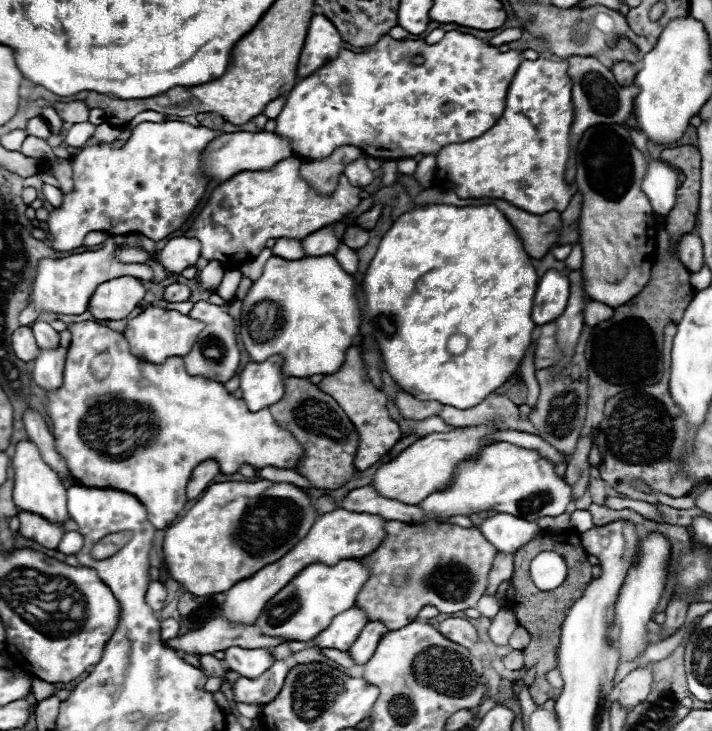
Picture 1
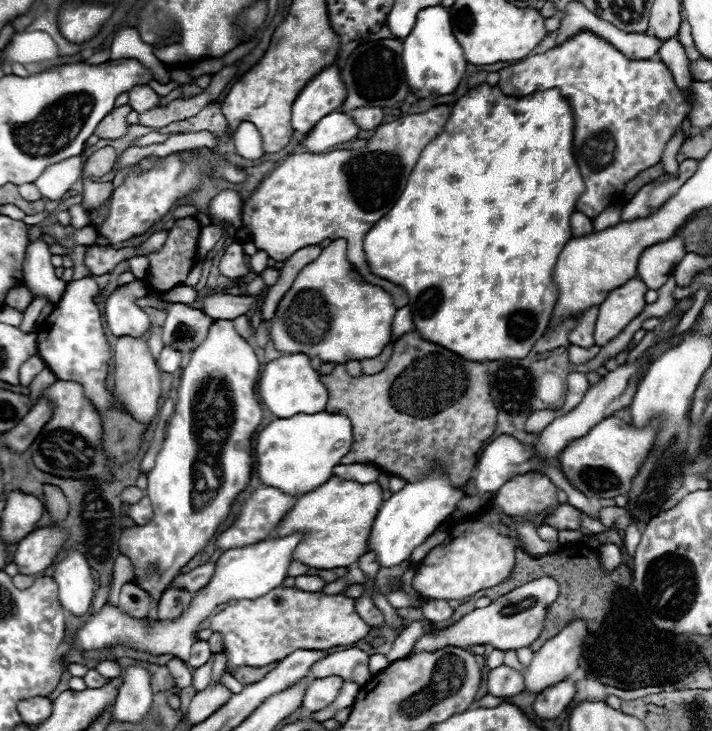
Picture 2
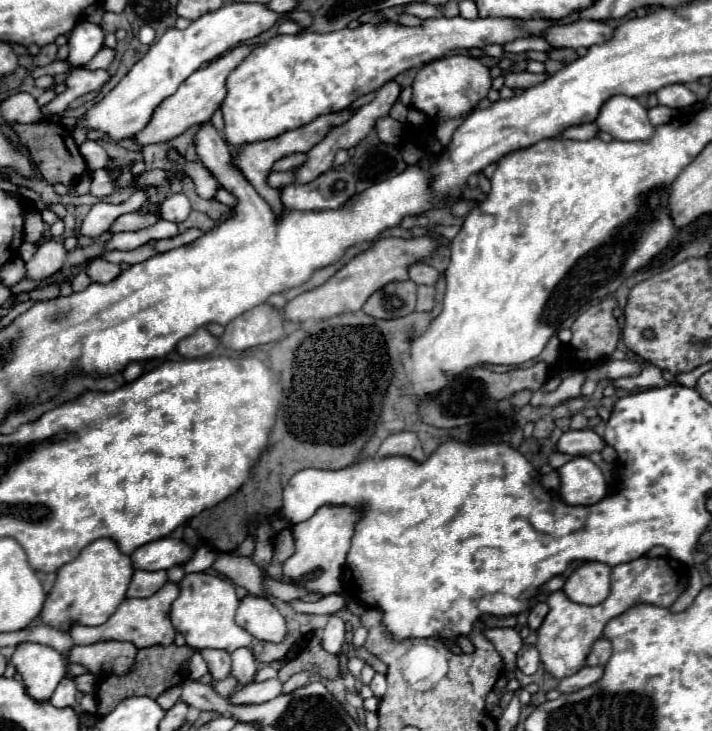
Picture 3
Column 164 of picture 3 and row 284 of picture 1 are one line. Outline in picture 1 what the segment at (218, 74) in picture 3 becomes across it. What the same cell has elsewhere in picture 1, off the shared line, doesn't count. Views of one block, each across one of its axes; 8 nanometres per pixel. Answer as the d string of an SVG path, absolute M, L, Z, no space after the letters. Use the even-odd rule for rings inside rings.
M112 278L98 286L90 298L88 310L98 320L122 320L138 306L144 294L146 290L138 278Z

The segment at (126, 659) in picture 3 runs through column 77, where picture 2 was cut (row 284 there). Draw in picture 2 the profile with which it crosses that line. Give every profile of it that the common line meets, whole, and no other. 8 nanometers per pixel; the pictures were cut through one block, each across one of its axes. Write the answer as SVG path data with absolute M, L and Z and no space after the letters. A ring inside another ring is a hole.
M672 236L666 242L658 242L650 248L646 248L638 262L638 276L640 280L652 288L658 290L670 276L670 272L676 268L676 264L684 258L686 248L680 236Z

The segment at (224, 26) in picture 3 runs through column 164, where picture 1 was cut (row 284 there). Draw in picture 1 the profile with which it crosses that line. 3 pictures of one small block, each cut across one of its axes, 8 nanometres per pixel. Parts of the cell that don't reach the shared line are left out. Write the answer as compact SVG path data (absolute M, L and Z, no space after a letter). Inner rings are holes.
M108 238L104 248L98 252L82 252L70 254L66 258L42 258L36 268L36 278L30 294L30 304L20 314L20 324L28 326L34 324L38 314L42 312L56 312L56 314L82 314L88 310L88 302L98 284L118 278L118 276L134 276L138 280L154 280L154 272L146 264L120 264L114 260L112 250L116 244Z

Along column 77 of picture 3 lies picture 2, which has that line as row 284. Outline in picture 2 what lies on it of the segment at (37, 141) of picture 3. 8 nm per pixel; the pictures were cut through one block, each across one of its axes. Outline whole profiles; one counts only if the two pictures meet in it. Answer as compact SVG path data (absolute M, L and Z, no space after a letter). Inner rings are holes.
M188 216L188 218L176 220L172 230L168 232L164 246L158 252L146 254L150 264L148 264L148 276L144 276L142 282L148 288L158 290L158 292L168 292L170 288L184 284L188 272L194 268L194 264L198 260L198 236L200 236L200 222L196 218Z

